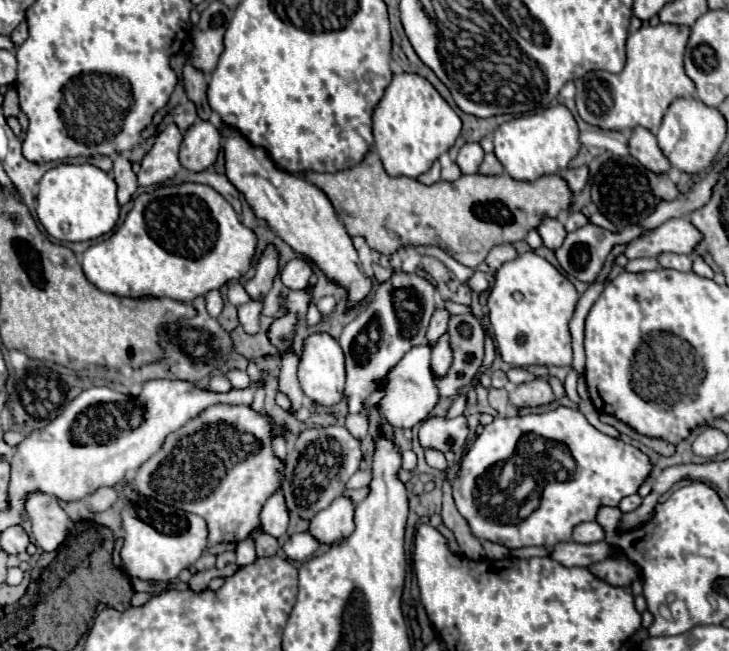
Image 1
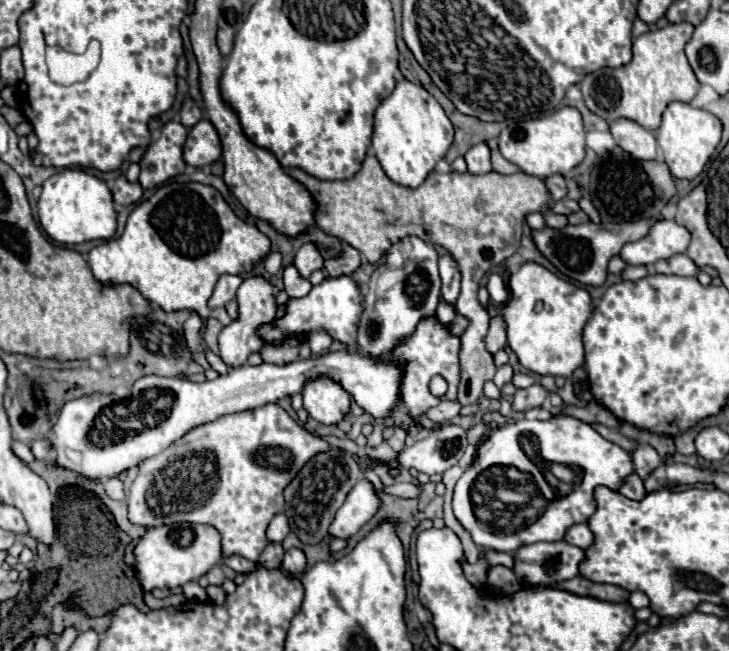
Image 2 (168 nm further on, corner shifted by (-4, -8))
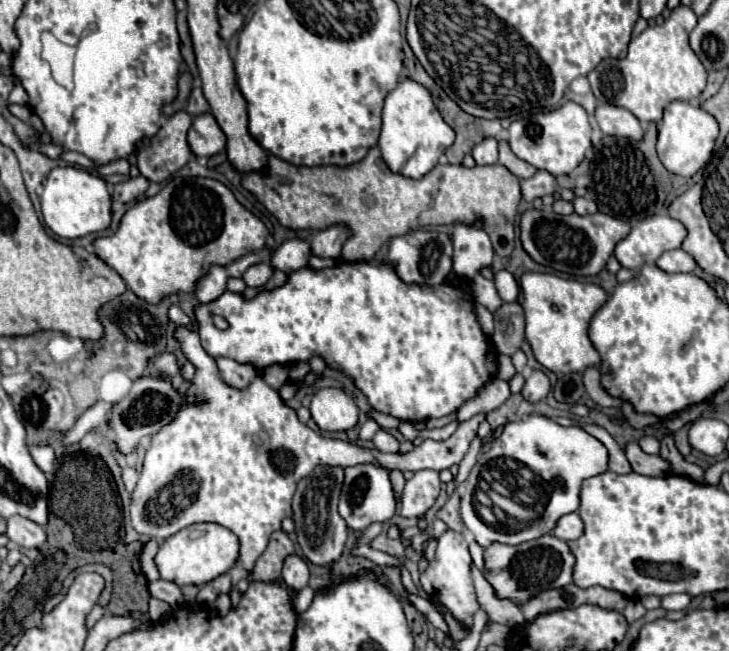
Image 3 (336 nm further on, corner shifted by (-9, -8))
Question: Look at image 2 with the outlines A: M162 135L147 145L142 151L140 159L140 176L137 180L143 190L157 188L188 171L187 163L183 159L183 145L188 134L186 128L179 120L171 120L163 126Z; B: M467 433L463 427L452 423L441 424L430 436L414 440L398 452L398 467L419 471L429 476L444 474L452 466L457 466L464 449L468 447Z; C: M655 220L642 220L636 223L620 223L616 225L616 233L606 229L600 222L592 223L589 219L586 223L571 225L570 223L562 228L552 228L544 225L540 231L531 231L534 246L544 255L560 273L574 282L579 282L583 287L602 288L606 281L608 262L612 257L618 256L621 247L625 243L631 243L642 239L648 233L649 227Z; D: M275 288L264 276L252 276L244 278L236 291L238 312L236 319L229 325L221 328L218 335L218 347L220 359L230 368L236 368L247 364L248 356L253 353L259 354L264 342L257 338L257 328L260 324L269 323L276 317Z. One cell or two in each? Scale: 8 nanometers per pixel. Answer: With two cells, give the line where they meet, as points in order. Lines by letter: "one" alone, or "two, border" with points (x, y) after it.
A: one
B: one
C: one
D: one

